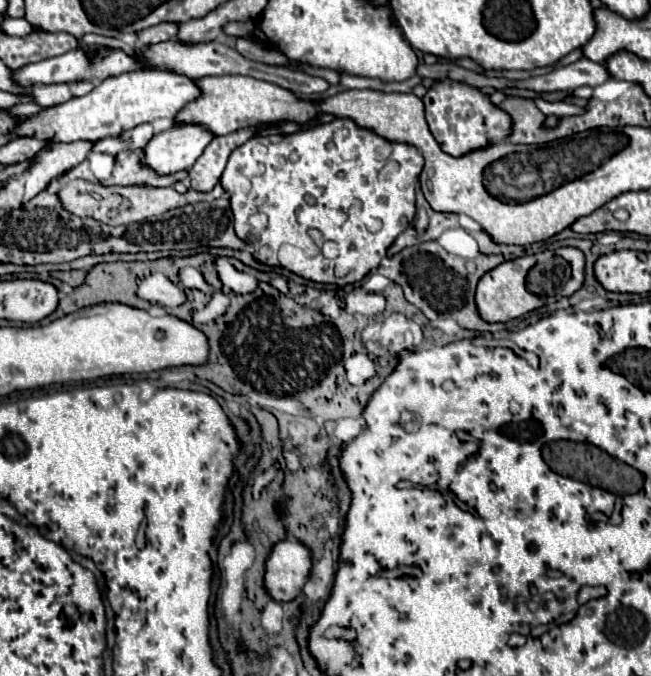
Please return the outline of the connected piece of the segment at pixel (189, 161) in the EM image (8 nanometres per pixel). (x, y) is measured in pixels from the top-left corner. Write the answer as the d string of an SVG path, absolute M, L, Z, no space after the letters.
M172 123L172 127L156 133L150 139L150 143L146 145L146 155L144 155L142 161L160 175L170 175L170 173L176 173L176 171L182 171L182 169L190 169L212 139L214 139L214 133L210 129L206 129L204 125Z

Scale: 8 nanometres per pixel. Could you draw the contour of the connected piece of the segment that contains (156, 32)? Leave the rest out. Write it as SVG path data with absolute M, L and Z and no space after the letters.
M158 23L158 25L154 25L154 27L140 33L140 37L136 41L136 49L142 49L150 43L174 39L176 35L178 35L178 23Z

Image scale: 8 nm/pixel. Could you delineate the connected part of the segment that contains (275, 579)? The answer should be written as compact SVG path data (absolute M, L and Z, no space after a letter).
M280 541L266 563L264 585L272 599L294 601L310 581L310 573L312 563L308 547L296 541Z

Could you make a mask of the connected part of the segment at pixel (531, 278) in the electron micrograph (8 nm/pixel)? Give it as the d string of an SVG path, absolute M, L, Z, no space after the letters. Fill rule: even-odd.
M560 247L556 251L542 251L530 257L534 257L534 265L532 265L532 259L520 257L520 259L498 265L490 273L486 273L486 277L482 277L476 289L476 305L484 321L488 323L512 321L546 303L554 303L554 301L560 301L562 297L570 297L582 287L586 257L580 249ZM572 279L574 279L574 285L570 283Z

